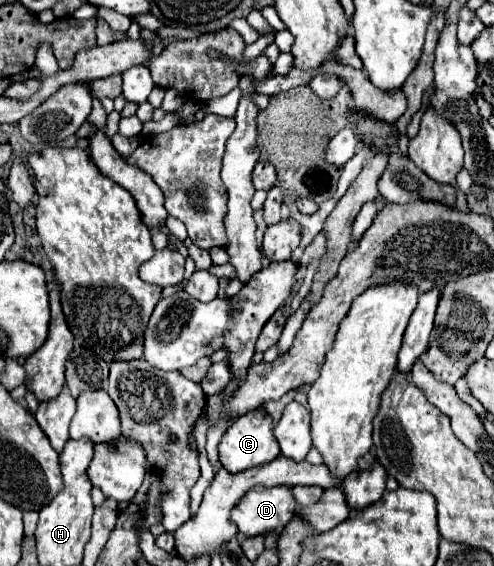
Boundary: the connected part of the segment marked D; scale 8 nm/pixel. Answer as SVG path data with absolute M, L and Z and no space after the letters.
M290 486L262 488L246 492L246 498L232 510L232 522L244 536L280 532L296 514L296 498Z

